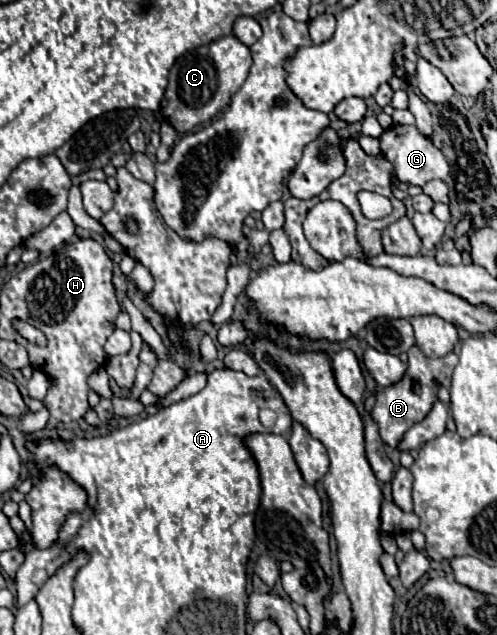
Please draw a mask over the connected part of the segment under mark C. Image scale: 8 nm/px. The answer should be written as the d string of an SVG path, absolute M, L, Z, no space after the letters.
M233 34L183 54L169 72L169 86L165 90L165 98L161 100L163 118L179 134L191 132L195 126L207 122L229 104L231 96L245 82L249 68L251 68L251 52Z

